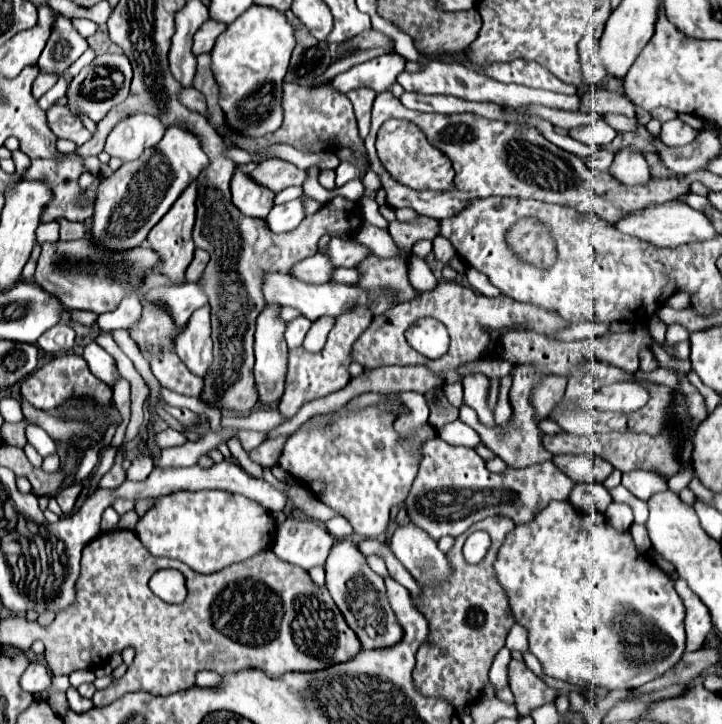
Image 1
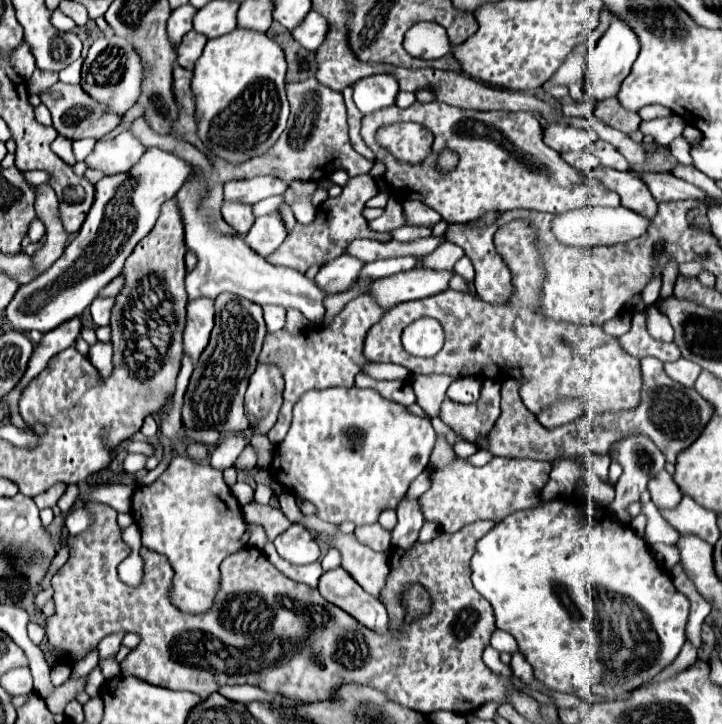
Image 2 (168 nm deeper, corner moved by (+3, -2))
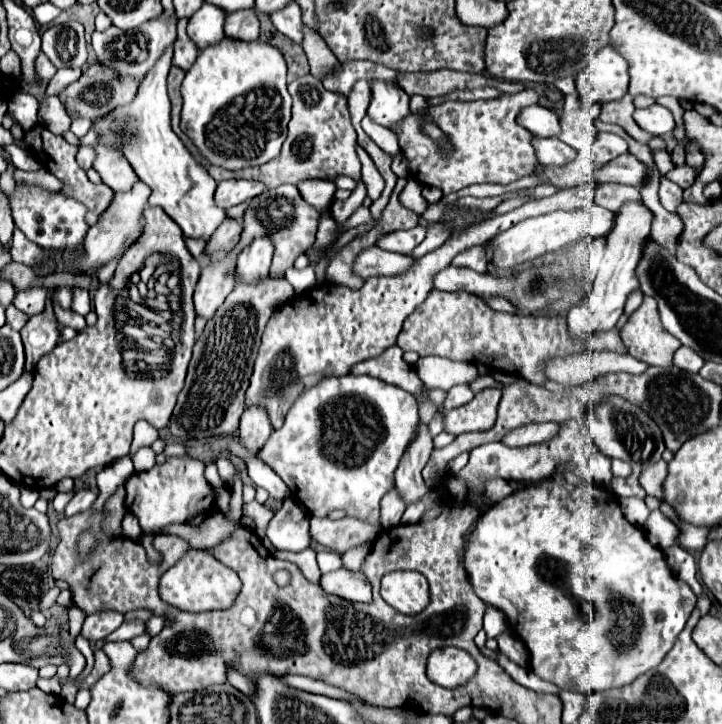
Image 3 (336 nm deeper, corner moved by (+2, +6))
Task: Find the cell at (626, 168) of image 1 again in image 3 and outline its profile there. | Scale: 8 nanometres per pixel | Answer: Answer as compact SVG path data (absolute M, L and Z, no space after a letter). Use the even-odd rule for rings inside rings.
M643 200L625 202L621 206L621 210L617 212L615 226L607 234L607 248L605 248L605 256L601 260L595 288L579 306L573 306L567 312L567 322L569 322L569 330L573 336L585 340L585 338L593 336L593 332L597 332L597 330L613 328L623 314L627 294L641 290L641 284L637 278L637 264L641 262L645 242L649 240L651 222L653 222L653 212L645 206Z

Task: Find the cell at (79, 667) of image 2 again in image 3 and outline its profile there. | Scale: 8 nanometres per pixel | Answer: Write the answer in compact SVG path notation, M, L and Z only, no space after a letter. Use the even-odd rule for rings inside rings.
M99 612L93 616L85 618L81 636L89 642L97 642L99 638L105 638L107 634L111 634L115 628L119 628L123 624L123 616L117 612Z

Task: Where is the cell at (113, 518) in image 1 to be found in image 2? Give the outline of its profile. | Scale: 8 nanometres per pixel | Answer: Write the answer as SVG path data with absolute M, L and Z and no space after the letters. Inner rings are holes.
M76 508L66 516L66 530L70 534L80 534L88 528L90 524L90 514L84 508Z

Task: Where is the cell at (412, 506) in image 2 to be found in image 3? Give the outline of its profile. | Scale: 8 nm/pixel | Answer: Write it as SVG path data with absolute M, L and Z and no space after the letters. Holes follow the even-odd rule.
M423 424L417 438L409 444L403 460L399 462L399 468L395 470L395 488L407 506L419 502L429 492L427 486L423 484L421 470L427 464L431 452L433 452L433 442L427 426Z

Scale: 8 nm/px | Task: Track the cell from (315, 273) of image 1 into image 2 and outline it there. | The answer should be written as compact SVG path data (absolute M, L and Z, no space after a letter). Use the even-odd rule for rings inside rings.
M344 254L318 270L318 286L322 286L326 294L344 292L358 280L362 266L364 264L358 258Z

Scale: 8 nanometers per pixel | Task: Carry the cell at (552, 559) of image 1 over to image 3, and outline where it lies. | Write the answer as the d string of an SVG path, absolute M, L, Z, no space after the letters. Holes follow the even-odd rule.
M571 472L555 474L547 480L543 480L539 486L519 490L519 492L507 496L505 500L493 504L489 510L485 510L481 514L481 518L477 520L473 534L469 536L469 546L465 552L465 570L469 574L469 580L471 580L477 596L485 604L501 610L507 616L507 622L511 622L511 630L525 642L529 656L531 656L533 672L539 678L557 684L561 690L581 692L586 696L586 701L589 694L604 692L609 688L621 688L625 684L631 684L637 676L645 674L647 670L659 666L659 662L665 658L665 654L673 648L679 632L683 630L683 626L685 626L687 618L691 616L695 602L697 602L697 596L691 592L691 588L673 576L673 572L669 570L669 566L665 562L663 552L657 546L651 546L647 542L643 528L631 524L623 516L615 494L585 482Z

